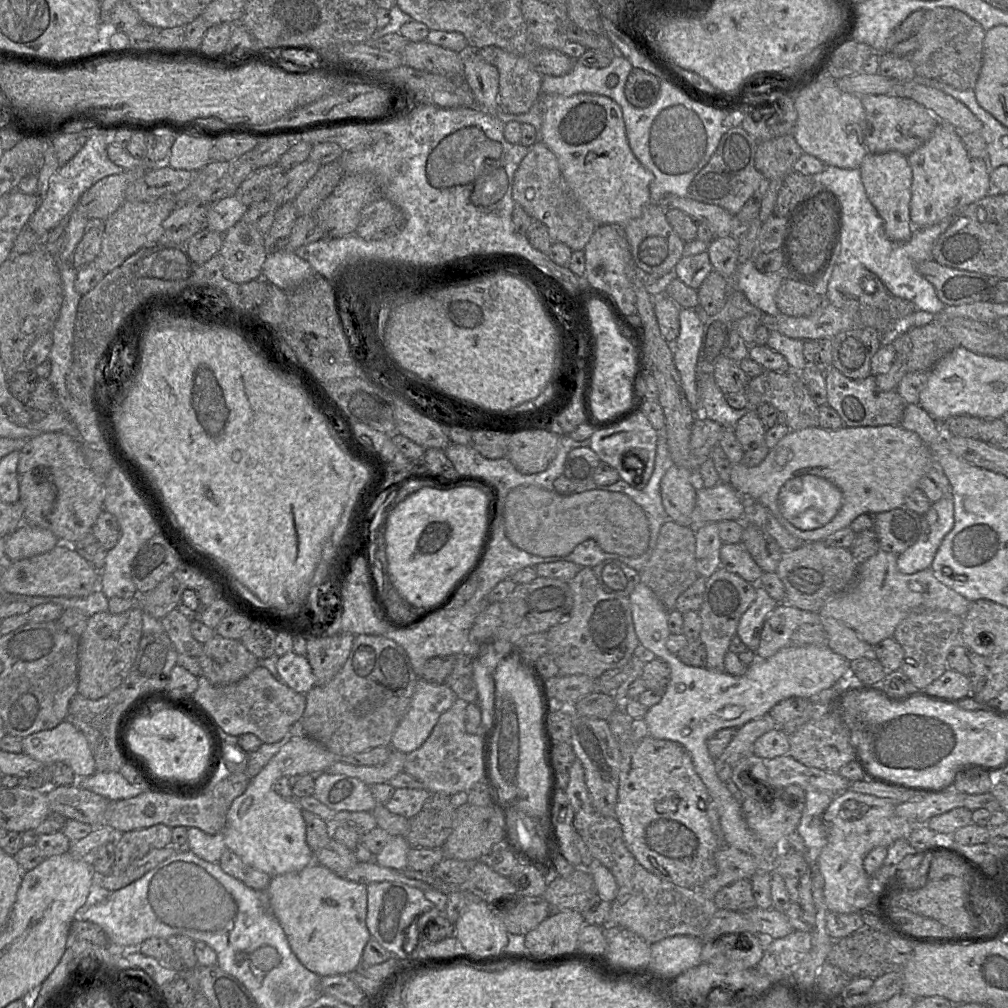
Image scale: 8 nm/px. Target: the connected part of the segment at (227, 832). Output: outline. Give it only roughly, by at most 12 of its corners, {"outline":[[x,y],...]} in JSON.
{"outline":[[291,738],[232,802],[226,848],[270,877],[312,864],[296,800],[281,777],[317,775],[338,759]]}

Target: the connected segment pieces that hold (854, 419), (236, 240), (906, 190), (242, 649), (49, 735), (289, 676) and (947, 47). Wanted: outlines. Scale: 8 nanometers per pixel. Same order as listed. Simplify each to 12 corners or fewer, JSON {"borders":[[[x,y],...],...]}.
{"borders":[[[831,366],[827,405],[844,426],[900,425],[907,403]],[[241,219],[219,253],[228,280],[261,277],[263,235]],[[896,151],[859,167],[887,237],[910,240],[912,169]],[[215,635],[198,657],[215,686],[246,677],[258,658],[240,640]],[[67,720],[22,739],[44,765],[62,762],[78,779],[96,772],[84,734]],[[280,656],[277,670],[284,683],[305,695],[316,685],[306,656]],[[951,7],[926,10],[916,76],[974,89],[987,31]]]}

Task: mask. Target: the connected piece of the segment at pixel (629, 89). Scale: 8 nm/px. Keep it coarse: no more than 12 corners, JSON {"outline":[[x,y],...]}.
{"outline":[[633,68],[625,96],[637,108],[653,105],[660,79]]}

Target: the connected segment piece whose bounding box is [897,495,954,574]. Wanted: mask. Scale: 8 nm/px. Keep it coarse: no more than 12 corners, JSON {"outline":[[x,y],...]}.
{"outline":[[950,496],[922,515],[918,540],[898,555],[897,568],[914,574],[930,568],[954,526]]}

